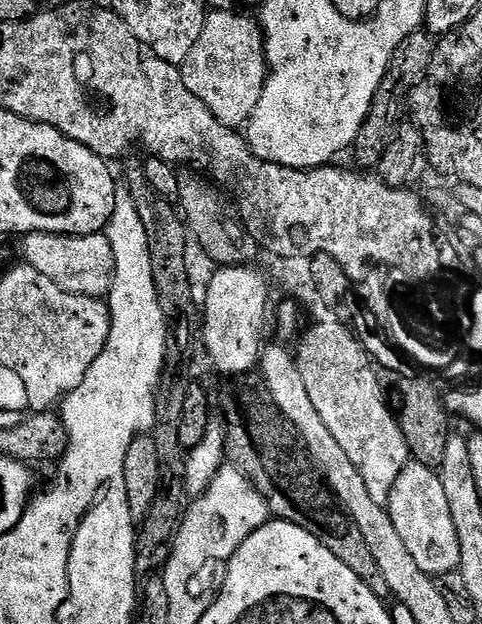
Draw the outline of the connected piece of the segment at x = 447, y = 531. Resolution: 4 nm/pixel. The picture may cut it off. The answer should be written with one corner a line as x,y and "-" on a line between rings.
411,460
399,474
386,505
398,535
423,572
439,577
457,570
460,559
458,534
454,529
442,481
433,468

